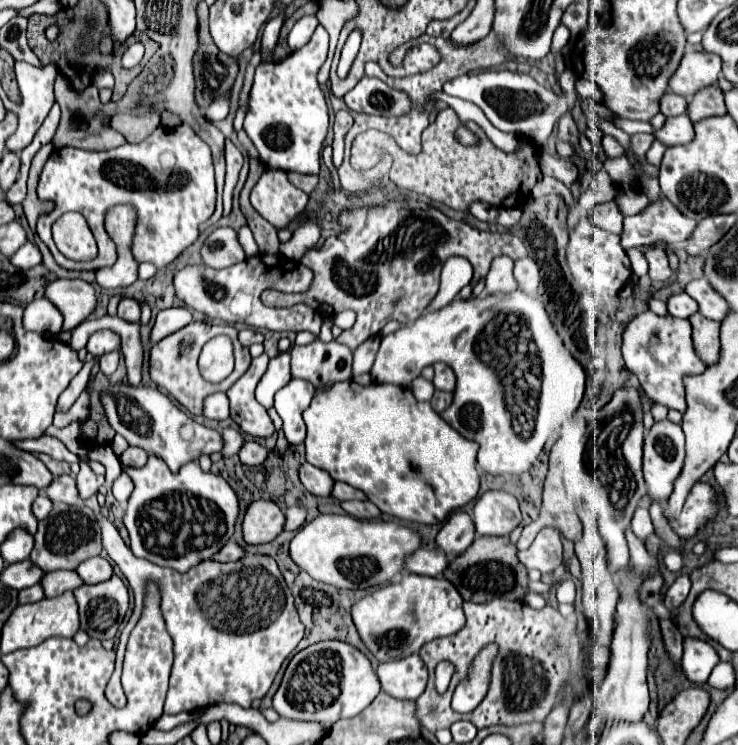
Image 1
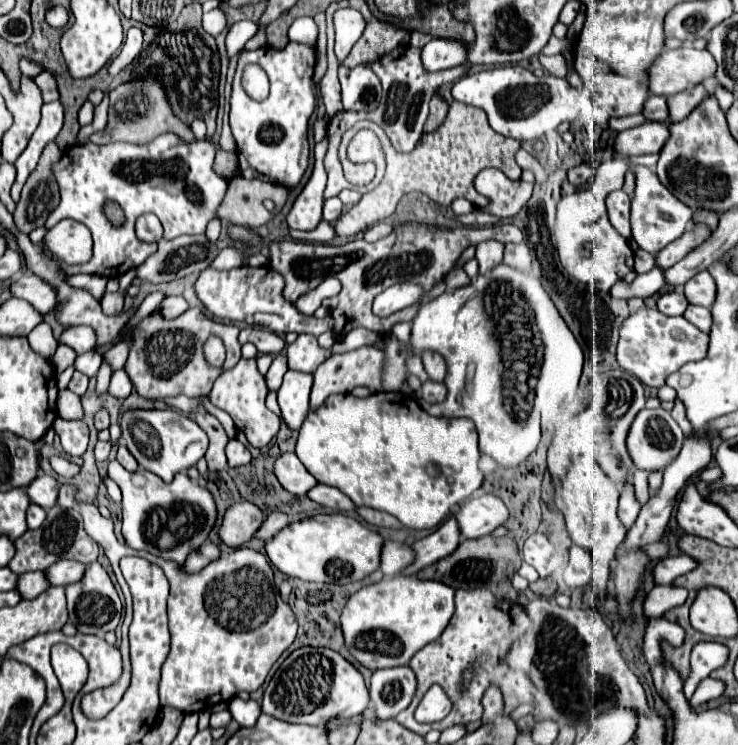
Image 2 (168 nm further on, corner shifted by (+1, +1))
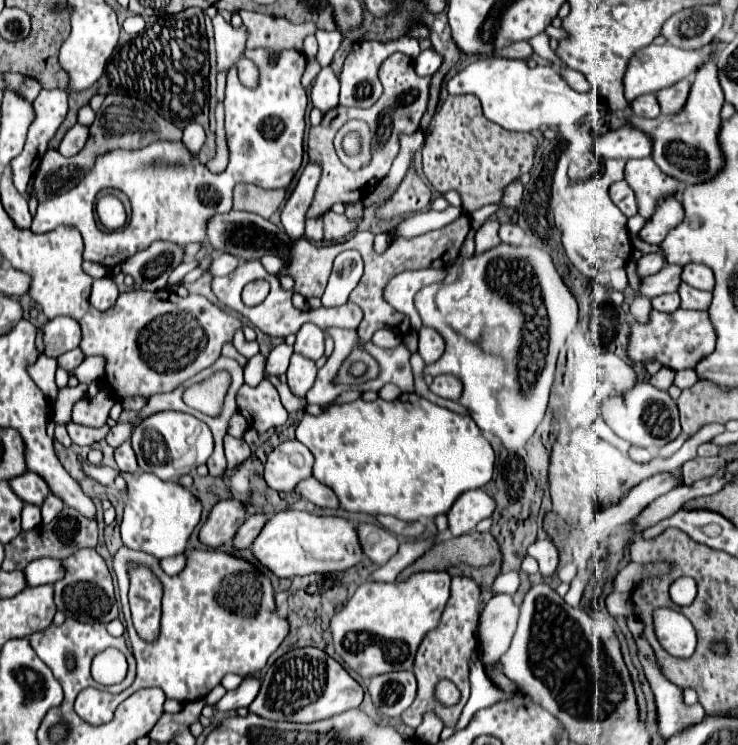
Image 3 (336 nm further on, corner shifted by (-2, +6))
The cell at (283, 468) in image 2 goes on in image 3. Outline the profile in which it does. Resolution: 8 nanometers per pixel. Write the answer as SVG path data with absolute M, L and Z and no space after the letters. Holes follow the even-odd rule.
M297 440L279 444L265 462L265 482L273 490L293 492L295 486L313 476L313 456Z

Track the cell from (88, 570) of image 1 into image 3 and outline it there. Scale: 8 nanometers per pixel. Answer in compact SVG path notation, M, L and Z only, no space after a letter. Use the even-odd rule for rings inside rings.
M39 558L35 562L31 562L25 568L25 576L29 586L37 586L37 584L55 584L65 576L65 568L61 560L53 560L53 558Z

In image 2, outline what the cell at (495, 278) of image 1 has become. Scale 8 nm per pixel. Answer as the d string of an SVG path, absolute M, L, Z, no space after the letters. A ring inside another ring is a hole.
M482 241L476 245L476 259L480 265L480 271L490 271L490 267L498 265L502 261L504 245L500 241Z

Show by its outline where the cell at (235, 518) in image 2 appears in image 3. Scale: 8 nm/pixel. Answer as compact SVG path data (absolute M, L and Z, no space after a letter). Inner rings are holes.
M231 498L231 500L221 500L213 506L213 512L209 514L207 522L203 524L199 532L199 540L207 546L219 548L233 540L233 534L241 528L241 522L247 518L247 508L243 502Z

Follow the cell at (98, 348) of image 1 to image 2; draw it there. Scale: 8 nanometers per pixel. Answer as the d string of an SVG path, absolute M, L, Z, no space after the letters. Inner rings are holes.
M72 325L60 333L58 343L68 345L80 355L94 349L94 331L90 331L90 327L84 327L84 325Z

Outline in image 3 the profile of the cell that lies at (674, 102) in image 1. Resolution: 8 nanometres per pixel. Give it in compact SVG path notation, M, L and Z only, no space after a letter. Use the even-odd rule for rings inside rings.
M643 94L631 104L631 110L635 116L643 118L657 118L661 114L661 108L657 106L657 96L655 94Z

